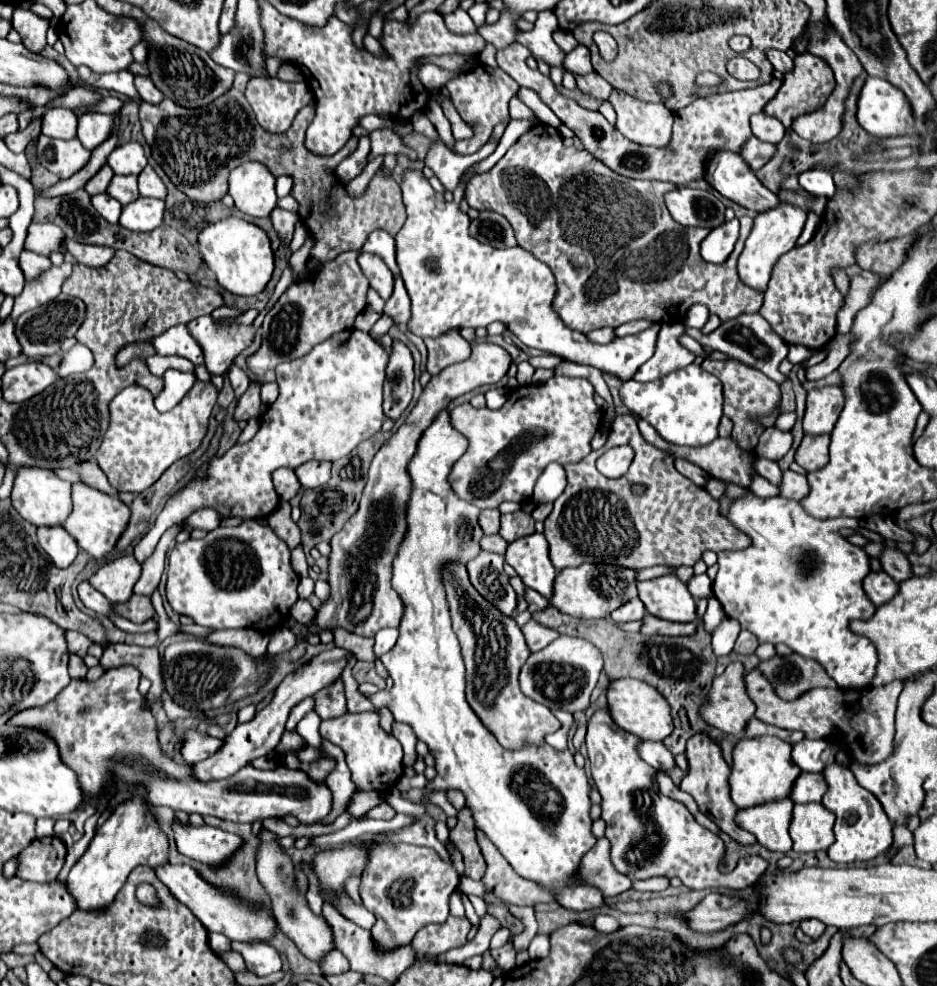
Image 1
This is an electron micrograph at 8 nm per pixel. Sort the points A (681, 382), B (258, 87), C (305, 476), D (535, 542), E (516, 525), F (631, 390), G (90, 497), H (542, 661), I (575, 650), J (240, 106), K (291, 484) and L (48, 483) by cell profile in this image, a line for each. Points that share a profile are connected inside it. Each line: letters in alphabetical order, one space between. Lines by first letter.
A F
B
C
D
E
G
H I
J
K
L

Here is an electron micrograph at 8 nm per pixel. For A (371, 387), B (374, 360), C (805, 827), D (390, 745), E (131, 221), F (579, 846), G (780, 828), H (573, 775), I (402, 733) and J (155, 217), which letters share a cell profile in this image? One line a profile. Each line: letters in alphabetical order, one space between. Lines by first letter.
A B
C
D
E J
F H
G
I

